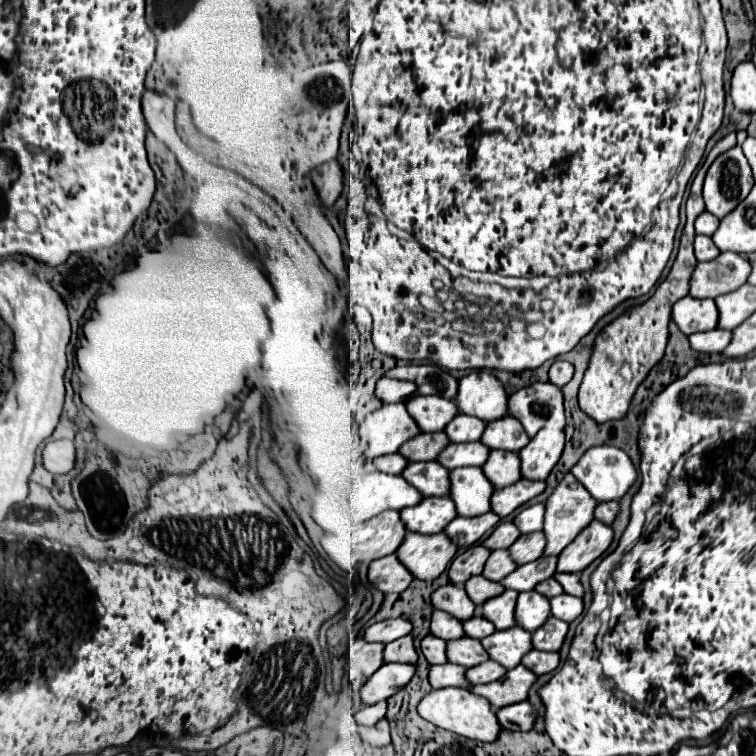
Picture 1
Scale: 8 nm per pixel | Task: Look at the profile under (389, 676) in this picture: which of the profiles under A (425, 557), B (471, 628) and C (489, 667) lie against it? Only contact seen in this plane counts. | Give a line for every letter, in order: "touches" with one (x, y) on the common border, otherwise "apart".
A: apart
B: apart
C: apart

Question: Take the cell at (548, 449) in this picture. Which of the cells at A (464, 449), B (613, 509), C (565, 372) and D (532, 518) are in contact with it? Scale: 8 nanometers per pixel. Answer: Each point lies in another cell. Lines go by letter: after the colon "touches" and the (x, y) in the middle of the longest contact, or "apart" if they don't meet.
A: apart
B: apart
C: apart
D: apart

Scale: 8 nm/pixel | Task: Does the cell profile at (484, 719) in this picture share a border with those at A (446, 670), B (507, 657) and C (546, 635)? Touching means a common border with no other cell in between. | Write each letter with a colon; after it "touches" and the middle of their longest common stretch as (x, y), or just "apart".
A: touches (453, 687)
B: apart
C: apart

